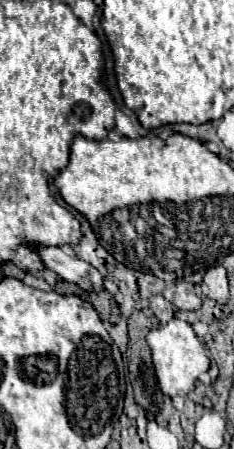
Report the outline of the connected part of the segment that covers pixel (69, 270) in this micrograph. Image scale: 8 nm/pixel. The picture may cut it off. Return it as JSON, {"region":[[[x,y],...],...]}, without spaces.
{"region":[[[59,246],[39,248],[39,256],[45,262],[45,266],[59,274],[63,280],[73,282],[87,292],[103,290],[103,276],[91,264],[79,260],[77,256],[71,256],[63,248]]]}

